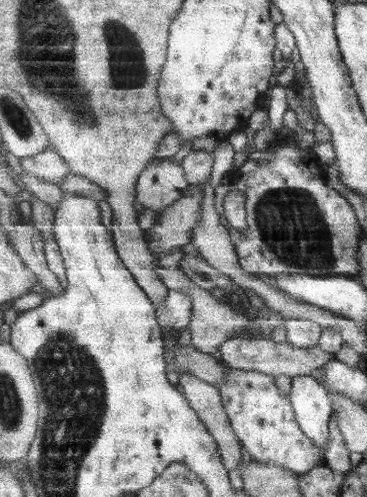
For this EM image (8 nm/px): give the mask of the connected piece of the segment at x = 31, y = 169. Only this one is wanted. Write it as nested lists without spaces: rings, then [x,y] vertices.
[[[51,147],[37,156],[21,159],[21,167],[34,177],[58,185],[72,172],[61,153]]]

